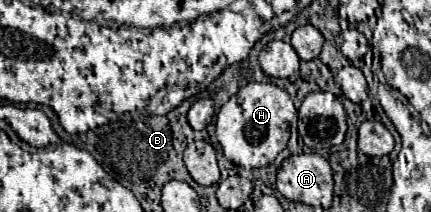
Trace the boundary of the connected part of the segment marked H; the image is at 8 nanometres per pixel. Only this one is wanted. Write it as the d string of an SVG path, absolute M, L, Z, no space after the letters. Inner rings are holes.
M248 83L228 103L222 105L216 117L216 137L222 145L224 157L232 163L254 169L266 167L286 147L290 139L290 119L296 107L290 95L274 83Z

